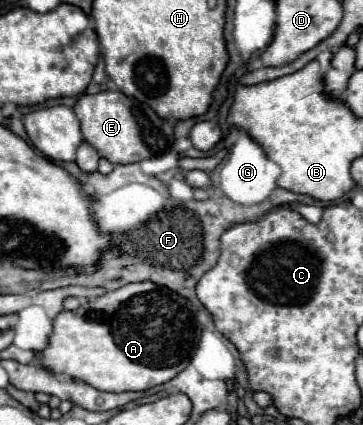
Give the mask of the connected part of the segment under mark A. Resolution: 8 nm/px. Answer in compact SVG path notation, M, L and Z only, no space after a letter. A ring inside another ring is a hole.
M139 282L107 292L99 298L89 298L89 302L85 302L77 310L59 312L53 320L49 344L39 352L39 360L45 370L51 370L53 374L65 374L73 380L83 380L97 390L147 390L171 380L173 376L177 376L177 372L189 366L199 334L201 328L187 298L169 292L167 288L161 288L153 282Z

